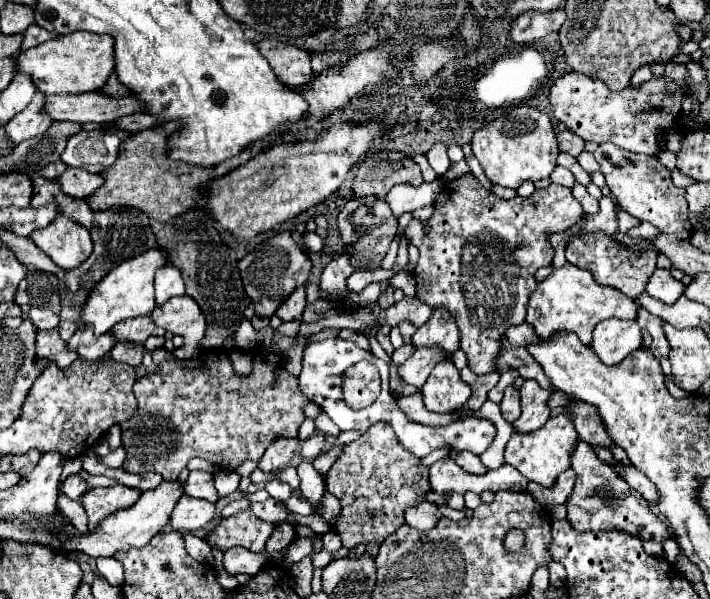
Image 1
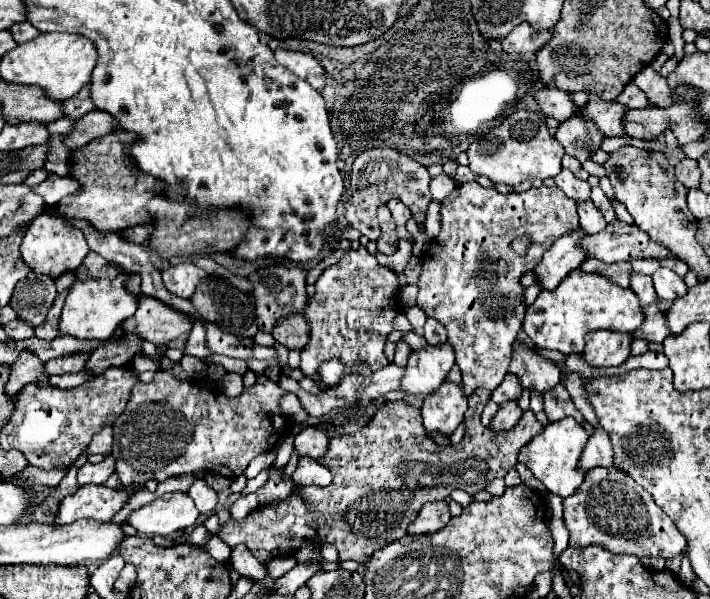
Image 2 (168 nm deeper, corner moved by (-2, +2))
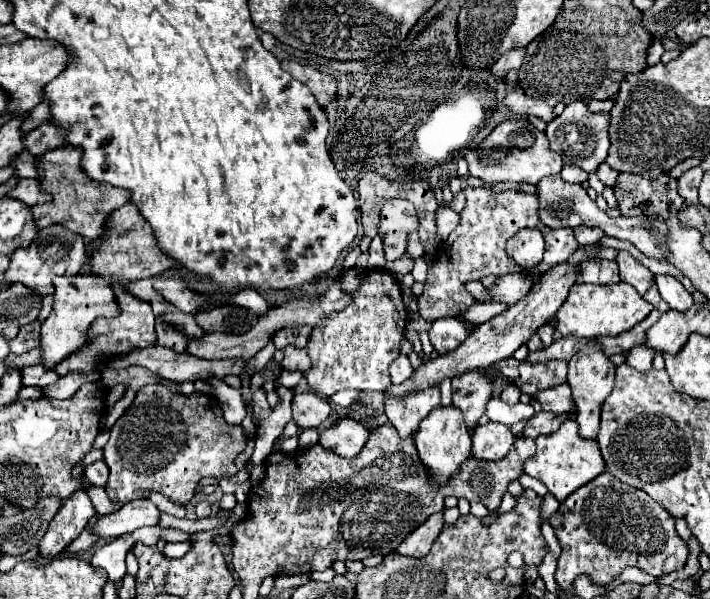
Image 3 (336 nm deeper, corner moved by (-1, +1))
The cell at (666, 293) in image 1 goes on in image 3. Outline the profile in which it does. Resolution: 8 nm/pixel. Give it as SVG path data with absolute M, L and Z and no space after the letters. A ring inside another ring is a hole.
M655 276L655 284L659 288L661 298L673 308L673 310L687 310L693 304L691 294L683 288L679 280L673 276Z

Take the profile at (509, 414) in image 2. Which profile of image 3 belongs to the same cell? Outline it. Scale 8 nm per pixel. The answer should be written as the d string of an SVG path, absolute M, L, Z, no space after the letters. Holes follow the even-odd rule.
M499 422L477 426L473 434L473 456L483 460L499 460L511 450L515 438L517 436L511 432L511 428Z

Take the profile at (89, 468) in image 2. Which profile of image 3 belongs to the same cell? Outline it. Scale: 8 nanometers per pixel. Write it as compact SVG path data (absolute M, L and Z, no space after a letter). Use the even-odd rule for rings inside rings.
M103 460L99 462L93 462L85 468L85 478L95 484L95 486L105 486L107 484L107 476L109 476L109 468Z

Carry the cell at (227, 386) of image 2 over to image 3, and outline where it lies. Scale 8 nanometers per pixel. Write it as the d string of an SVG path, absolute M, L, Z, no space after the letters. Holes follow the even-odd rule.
M211 382L209 386L211 386L213 396L219 400L221 408L225 412L225 420L241 424L245 418L245 402L241 398L241 390L233 388L225 382Z

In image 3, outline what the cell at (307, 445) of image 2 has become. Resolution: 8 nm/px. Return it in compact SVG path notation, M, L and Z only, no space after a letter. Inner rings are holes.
M347 414L335 424L321 428L319 444L343 458L353 458L361 452L361 446L367 442L367 436L369 430Z

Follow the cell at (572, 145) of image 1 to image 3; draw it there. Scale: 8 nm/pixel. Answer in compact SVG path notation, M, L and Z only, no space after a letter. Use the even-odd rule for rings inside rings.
M571 102L555 122L547 124L547 138L551 142L551 150L563 156L565 164L579 166L587 172L595 172L601 162L605 162L611 140L609 140L609 114L593 114L587 110L583 102Z

